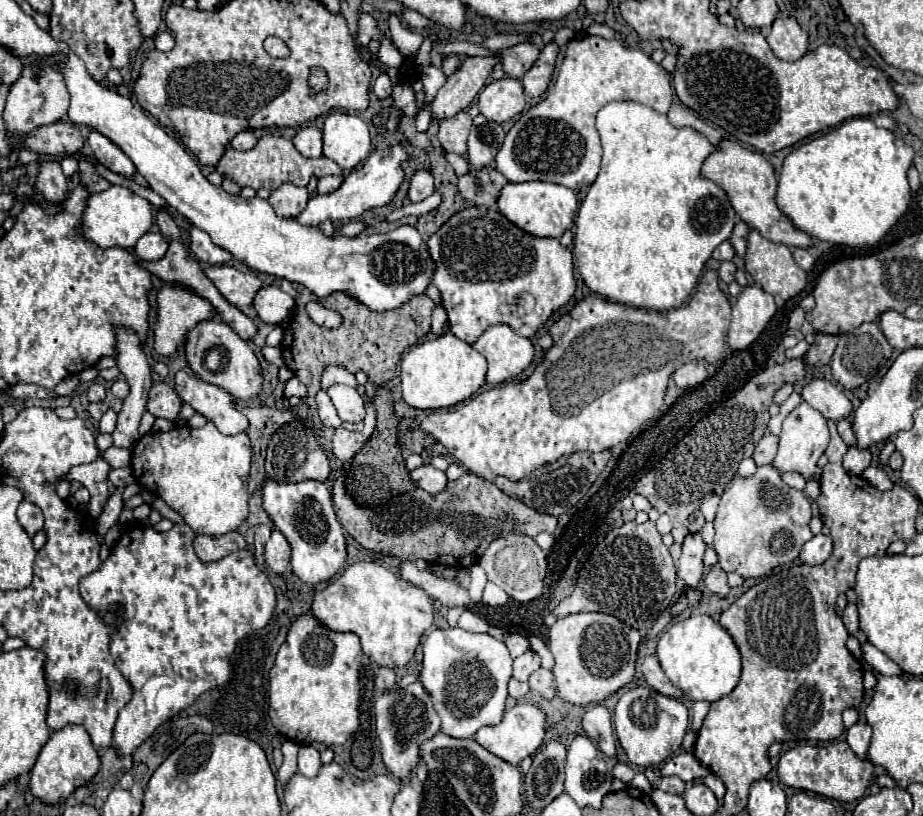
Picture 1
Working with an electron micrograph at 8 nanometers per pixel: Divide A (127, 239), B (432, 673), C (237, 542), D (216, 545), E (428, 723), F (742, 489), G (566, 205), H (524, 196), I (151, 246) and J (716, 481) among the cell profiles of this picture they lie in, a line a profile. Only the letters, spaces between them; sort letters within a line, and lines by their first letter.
A
B
C D
E
F
G H
I
J

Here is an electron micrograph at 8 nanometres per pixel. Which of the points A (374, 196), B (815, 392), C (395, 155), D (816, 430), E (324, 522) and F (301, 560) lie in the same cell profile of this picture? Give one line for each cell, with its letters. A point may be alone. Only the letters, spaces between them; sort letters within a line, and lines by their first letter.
A C
B
D
E F

